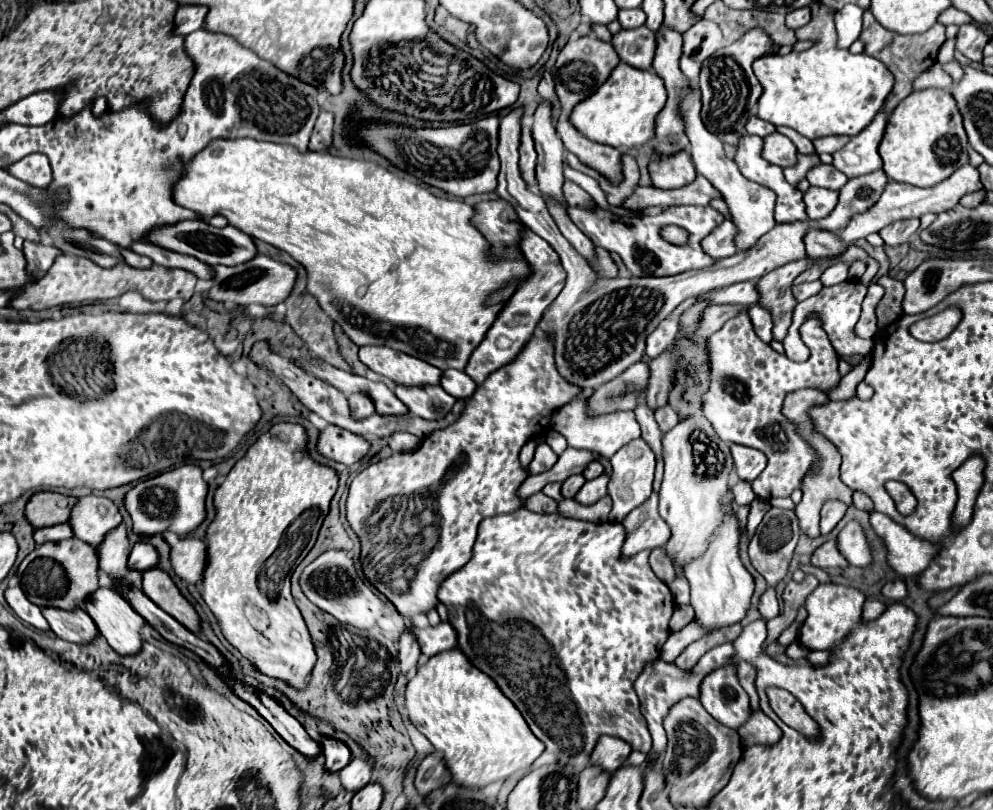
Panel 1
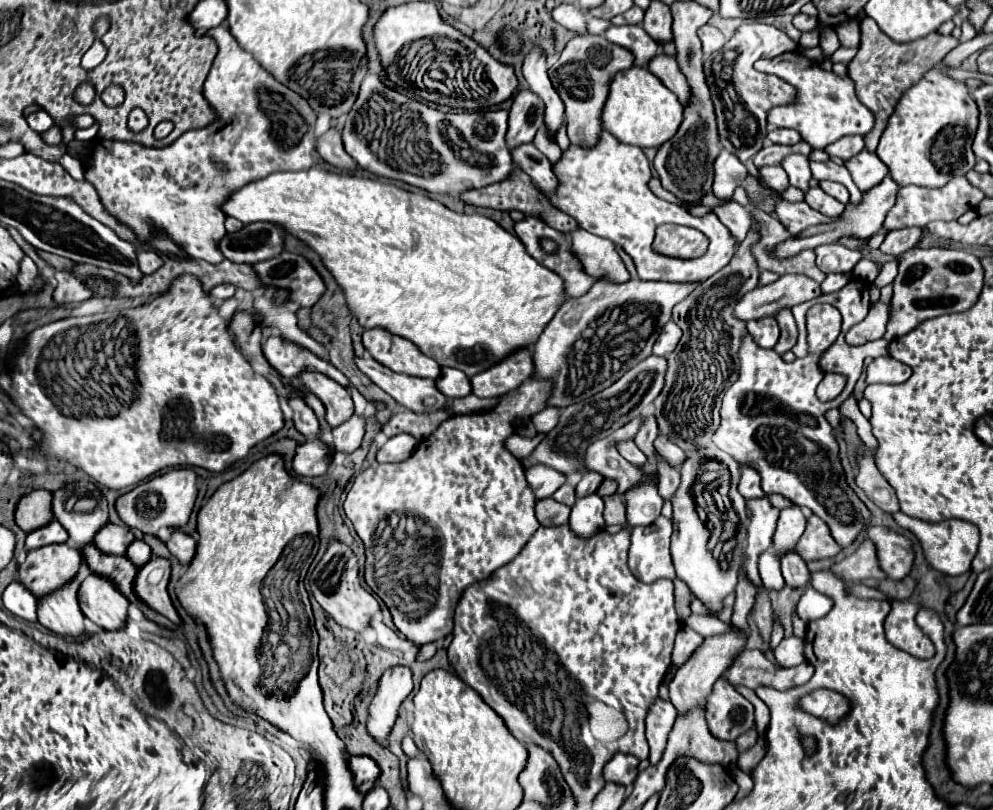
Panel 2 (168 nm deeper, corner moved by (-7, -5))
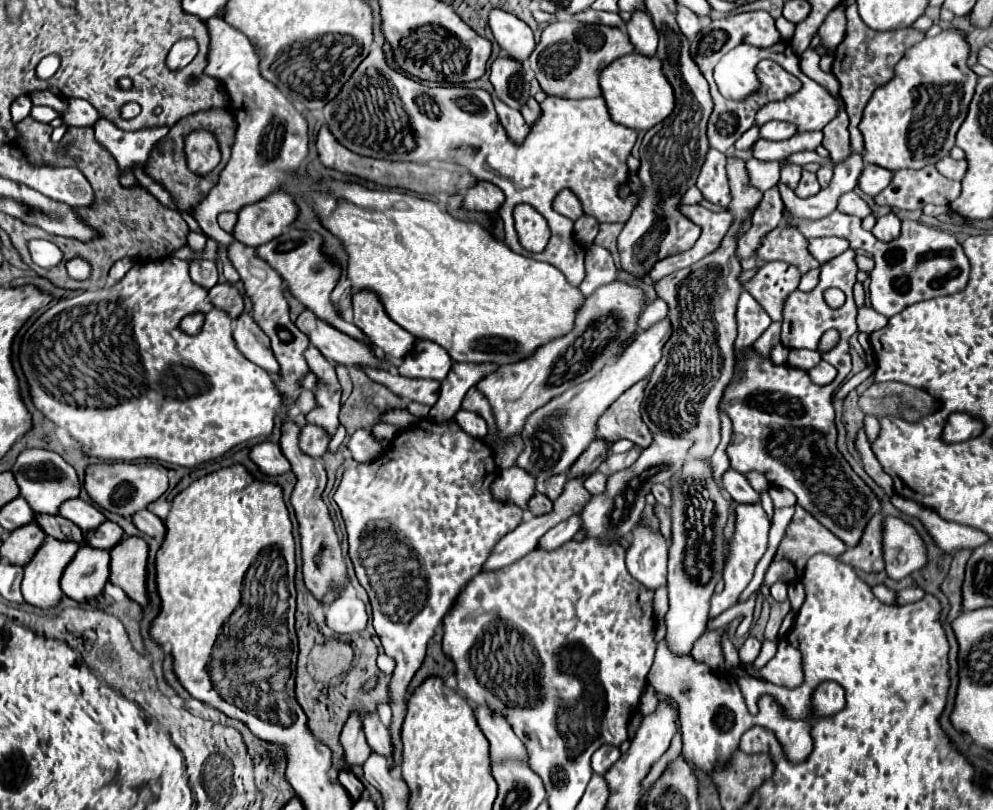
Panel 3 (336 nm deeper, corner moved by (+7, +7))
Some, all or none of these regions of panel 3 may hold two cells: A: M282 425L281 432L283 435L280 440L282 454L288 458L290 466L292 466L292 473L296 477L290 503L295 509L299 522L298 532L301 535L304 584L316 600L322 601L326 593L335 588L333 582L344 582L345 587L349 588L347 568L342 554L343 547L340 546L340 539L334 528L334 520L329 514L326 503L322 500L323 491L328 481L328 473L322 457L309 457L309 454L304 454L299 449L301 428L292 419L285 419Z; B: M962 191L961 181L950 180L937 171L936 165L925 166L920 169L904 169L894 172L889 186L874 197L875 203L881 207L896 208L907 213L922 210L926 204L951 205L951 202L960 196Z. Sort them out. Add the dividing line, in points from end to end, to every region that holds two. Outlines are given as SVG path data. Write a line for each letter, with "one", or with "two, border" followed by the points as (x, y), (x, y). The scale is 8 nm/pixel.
A: one
B: one

